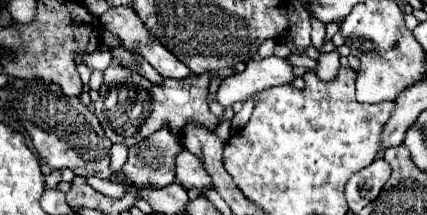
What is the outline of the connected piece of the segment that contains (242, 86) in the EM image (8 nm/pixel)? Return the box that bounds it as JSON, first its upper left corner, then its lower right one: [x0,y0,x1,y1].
[217,57,295,107]

